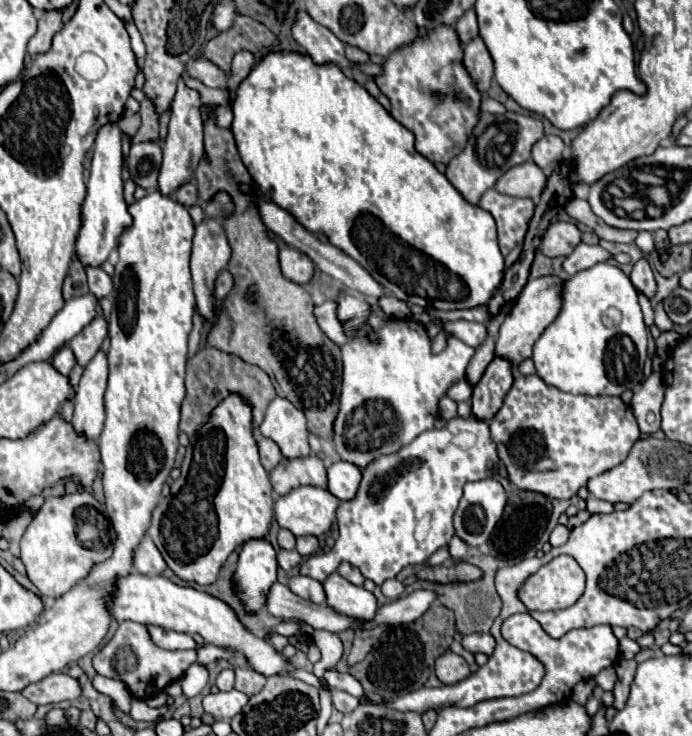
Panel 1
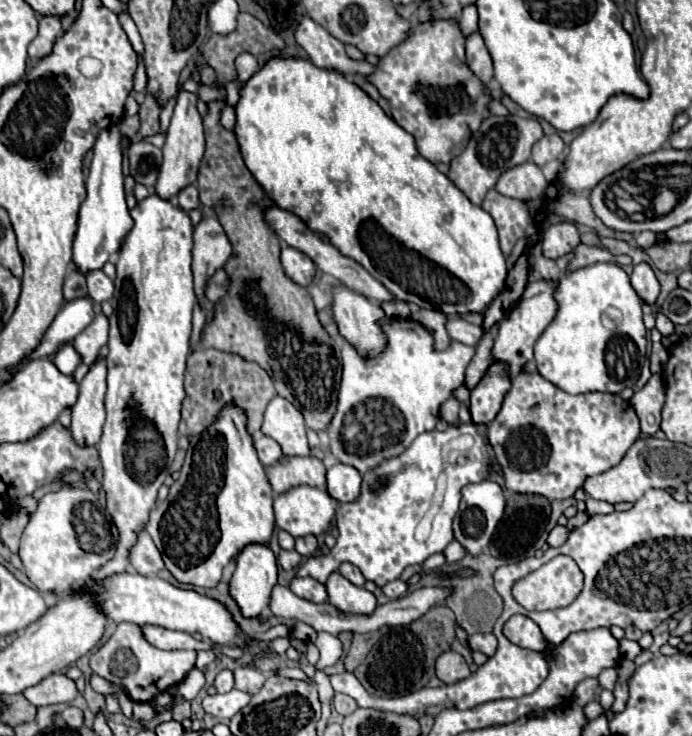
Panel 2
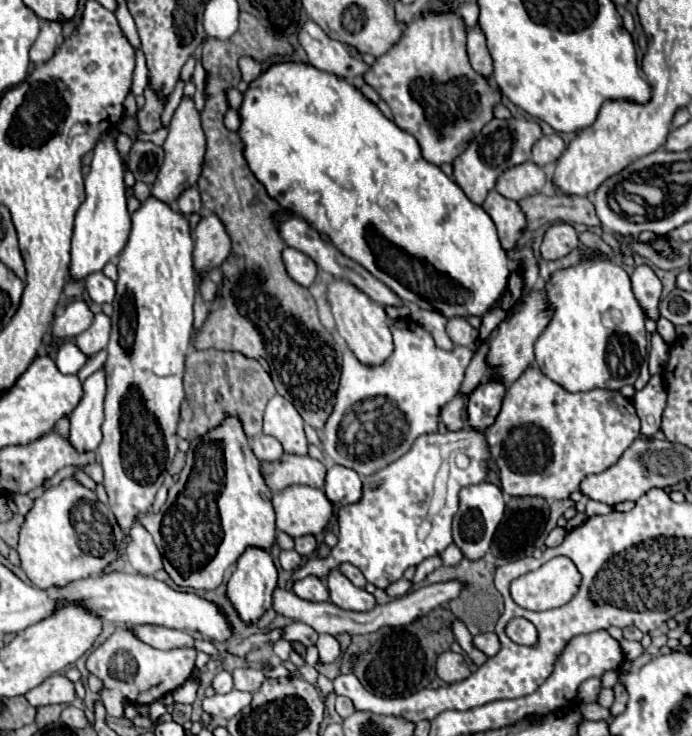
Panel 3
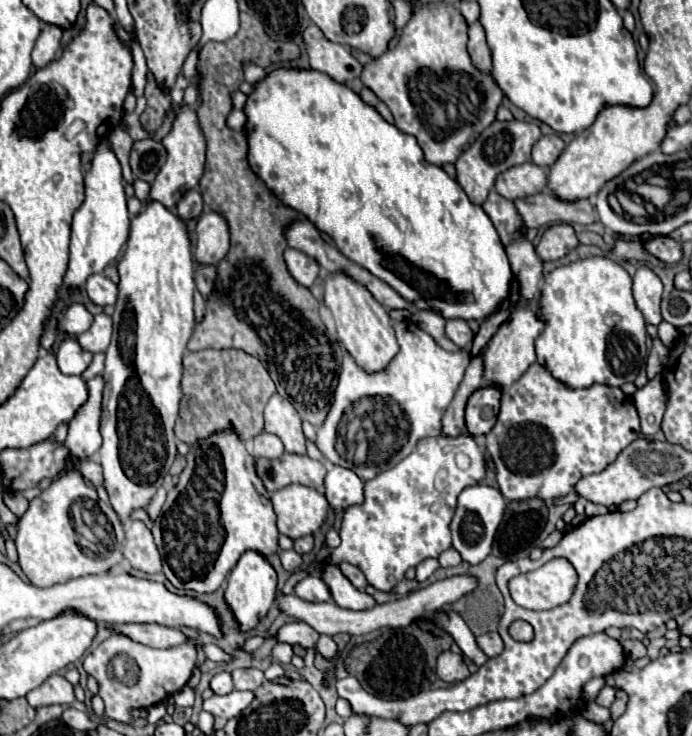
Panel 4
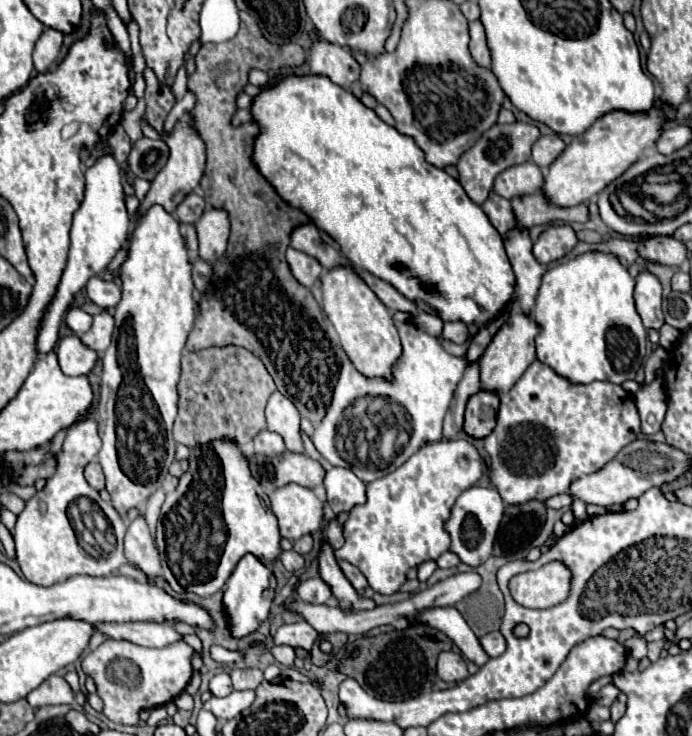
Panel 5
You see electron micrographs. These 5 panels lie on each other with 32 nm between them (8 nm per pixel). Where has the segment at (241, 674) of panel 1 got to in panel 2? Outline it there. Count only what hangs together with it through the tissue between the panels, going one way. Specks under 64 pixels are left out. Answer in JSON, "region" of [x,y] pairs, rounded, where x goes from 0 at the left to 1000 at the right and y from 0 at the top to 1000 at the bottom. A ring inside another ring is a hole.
{"region":[[[341,908],[338,921],[341,921],[338,935],[358,943],[370,943],[382,932],[382,924],[384,924],[384,918],[370,908]]]}

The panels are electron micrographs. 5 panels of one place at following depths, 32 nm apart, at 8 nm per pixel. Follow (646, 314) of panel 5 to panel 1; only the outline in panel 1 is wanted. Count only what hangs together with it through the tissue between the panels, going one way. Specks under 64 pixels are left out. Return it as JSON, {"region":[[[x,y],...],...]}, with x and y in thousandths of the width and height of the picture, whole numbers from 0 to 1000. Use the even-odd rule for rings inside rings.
{"region":[[[925,351],[922,356],[916,356],[916,364],[913,364],[913,372],[910,372],[910,380],[913,386],[931,397],[936,405],[948,397],[948,383],[945,383],[945,372],[939,367],[939,359],[934,351]]]}

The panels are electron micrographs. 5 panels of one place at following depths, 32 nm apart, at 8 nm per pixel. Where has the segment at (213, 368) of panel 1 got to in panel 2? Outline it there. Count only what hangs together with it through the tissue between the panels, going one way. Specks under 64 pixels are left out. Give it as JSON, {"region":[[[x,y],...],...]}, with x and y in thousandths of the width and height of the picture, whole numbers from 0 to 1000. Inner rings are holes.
{"region":[[[289,473],[272,484],[266,527],[269,541],[263,546],[263,571],[260,571],[260,590],[266,592],[280,592],[289,590],[295,582],[301,582],[312,571],[315,557],[327,546],[341,546],[358,560],[358,587],[367,590],[379,579],[384,549],[399,538],[390,511],[373,495],[358,492],[344,481],[318,478],[312,473]]]}

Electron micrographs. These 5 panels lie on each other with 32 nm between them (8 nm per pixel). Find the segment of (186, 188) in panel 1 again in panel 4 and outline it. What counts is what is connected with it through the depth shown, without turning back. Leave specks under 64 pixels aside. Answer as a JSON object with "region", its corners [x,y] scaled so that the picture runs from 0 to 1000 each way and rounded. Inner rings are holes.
{"region":[[[272,258],[272,261],[260,269],[260,274],[257,274],[257,280],[254,280],[257,293],[266,296],[266,299],[286,296],[286,293],[292,291],[292,285],[295,285],[295,274],[292,274],[292,266],[289,266],[286,258]]]}

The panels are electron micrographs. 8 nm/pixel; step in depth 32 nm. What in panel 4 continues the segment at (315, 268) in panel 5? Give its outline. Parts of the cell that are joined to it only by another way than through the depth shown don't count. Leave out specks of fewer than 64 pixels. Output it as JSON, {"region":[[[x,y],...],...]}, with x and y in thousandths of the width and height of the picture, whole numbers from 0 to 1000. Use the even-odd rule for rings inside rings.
{"region":[[[413,337],[410,340],[410,353],[413,353],[413,361],[416,361],[416,370],[422,372],[422,378],[436,386],[436,389],[451,389],[460,370],[462,370],[462,361],[454,351],[442,348],[439,342],[434,340],[425,340],[425,337]]]}

